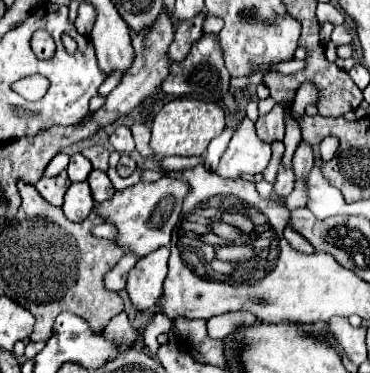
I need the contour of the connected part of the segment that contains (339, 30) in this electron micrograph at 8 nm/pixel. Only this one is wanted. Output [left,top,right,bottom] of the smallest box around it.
[332,25,352,45]

